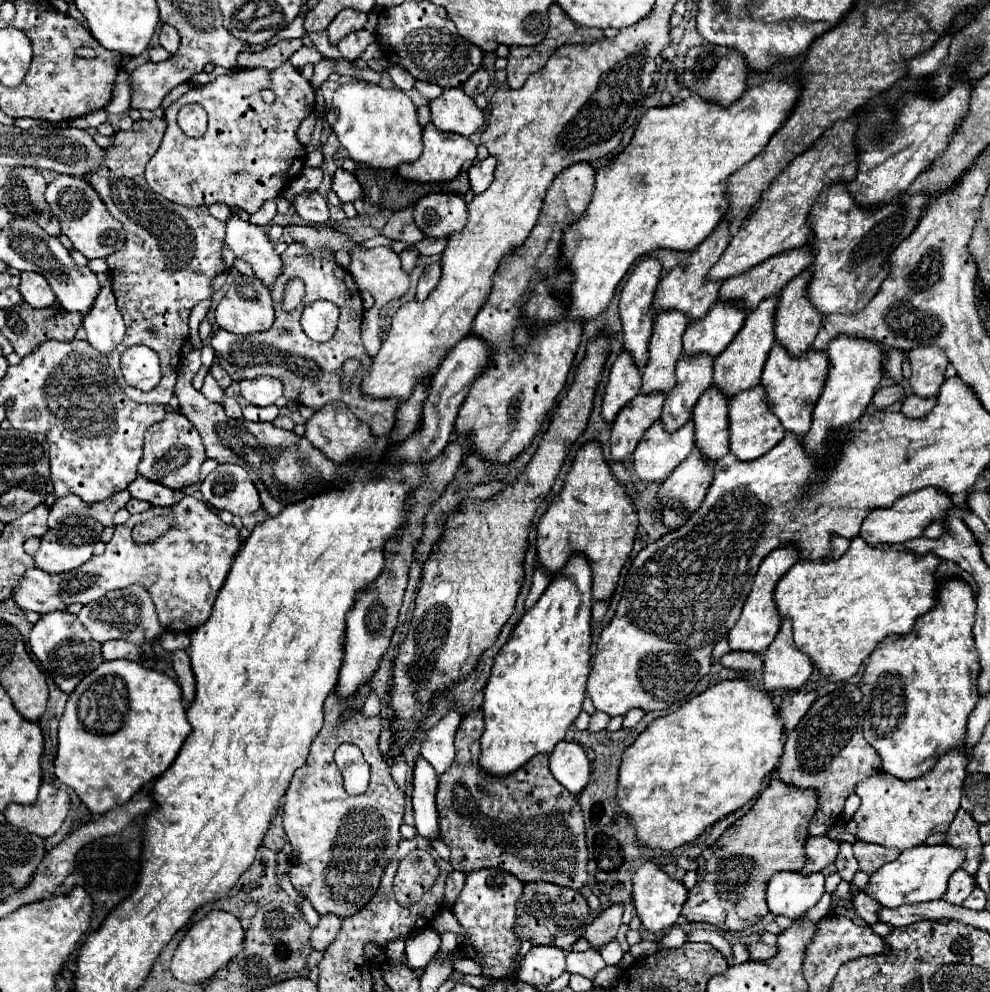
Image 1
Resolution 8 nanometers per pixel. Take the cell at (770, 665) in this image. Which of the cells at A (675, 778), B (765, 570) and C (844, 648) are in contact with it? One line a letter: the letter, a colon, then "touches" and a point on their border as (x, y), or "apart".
A: touches (766, 690)
B: touches (775, 635)
C: touches (795, 642)

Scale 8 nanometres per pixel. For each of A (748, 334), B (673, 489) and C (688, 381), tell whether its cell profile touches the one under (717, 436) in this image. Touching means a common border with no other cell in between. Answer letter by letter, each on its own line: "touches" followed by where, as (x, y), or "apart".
A: touches (720, 391)
B: touches (702, 456)
C: touches (699, 398)

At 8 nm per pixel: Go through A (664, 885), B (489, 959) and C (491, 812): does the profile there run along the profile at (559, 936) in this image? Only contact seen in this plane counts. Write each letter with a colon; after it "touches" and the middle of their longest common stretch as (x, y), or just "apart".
A: apart
B: touches (515, 914)
C: touches (552, 882)

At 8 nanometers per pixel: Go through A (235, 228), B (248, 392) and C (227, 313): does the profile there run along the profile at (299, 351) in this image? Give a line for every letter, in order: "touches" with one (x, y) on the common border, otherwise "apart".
A: touches (281, 273)
B: touches (269, 376)
C: touches (255, 332)

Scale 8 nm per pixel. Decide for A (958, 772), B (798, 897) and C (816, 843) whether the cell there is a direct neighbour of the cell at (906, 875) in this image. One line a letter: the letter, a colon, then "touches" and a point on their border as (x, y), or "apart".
A: touches (911, 848)
B: apart
C: apart

